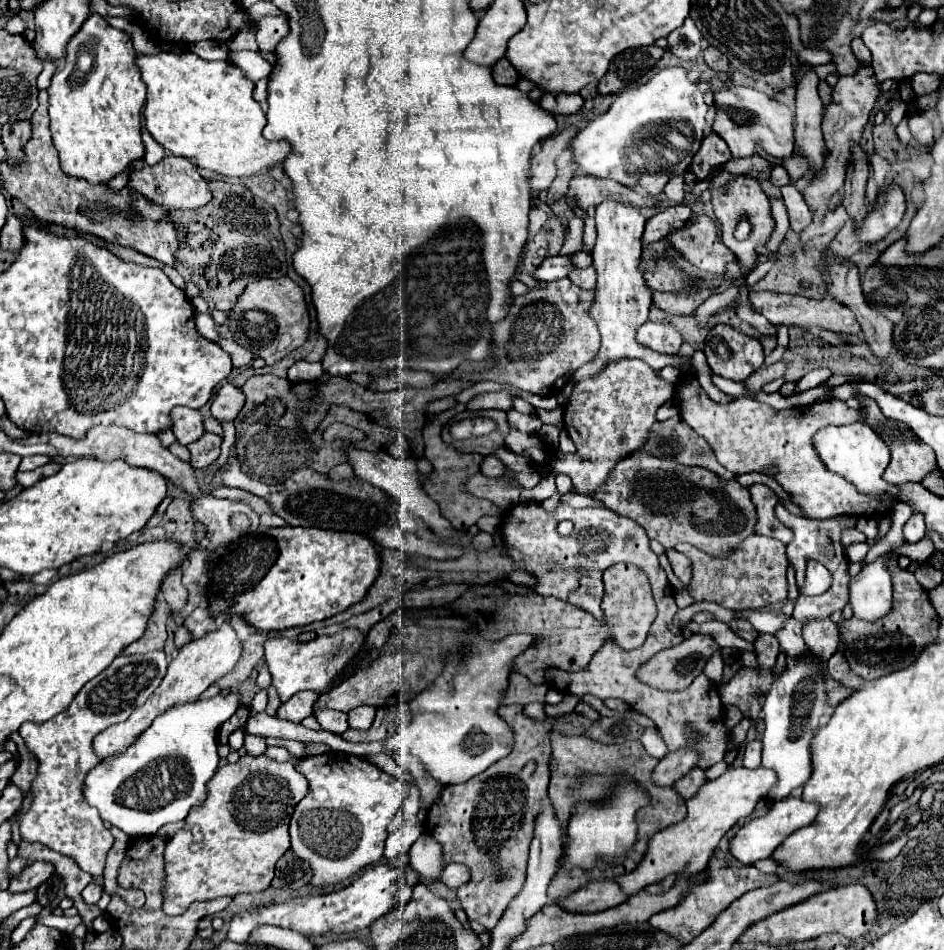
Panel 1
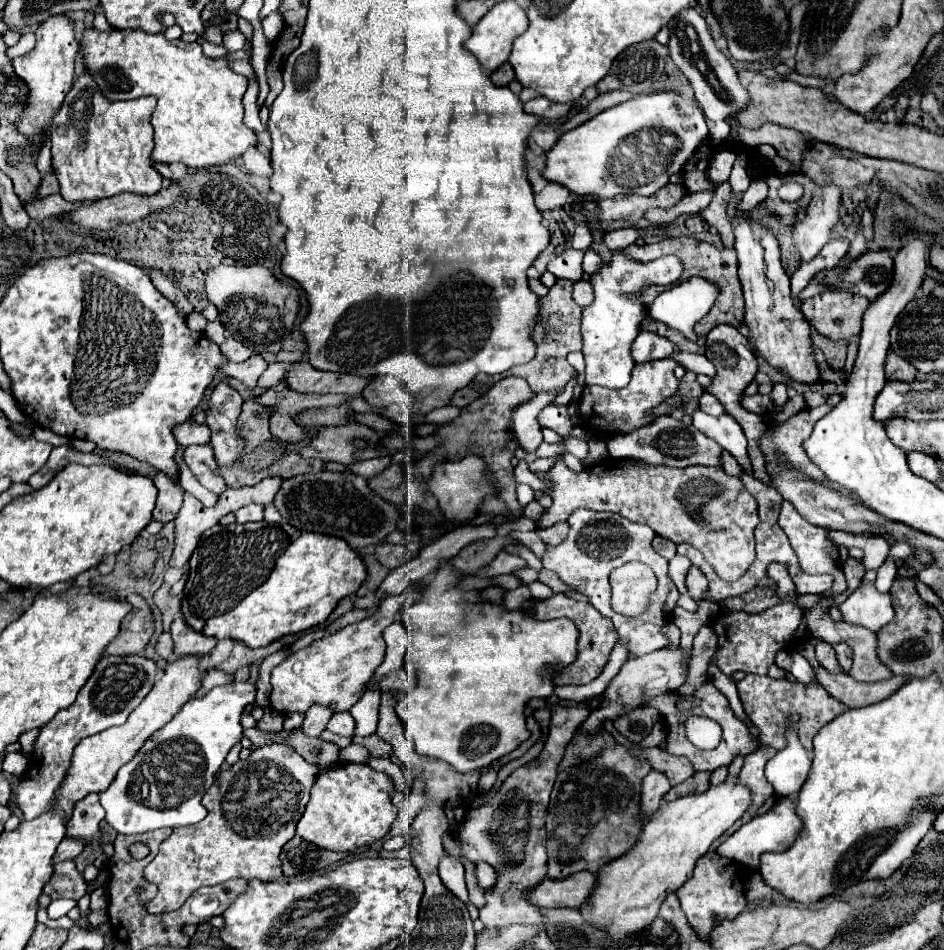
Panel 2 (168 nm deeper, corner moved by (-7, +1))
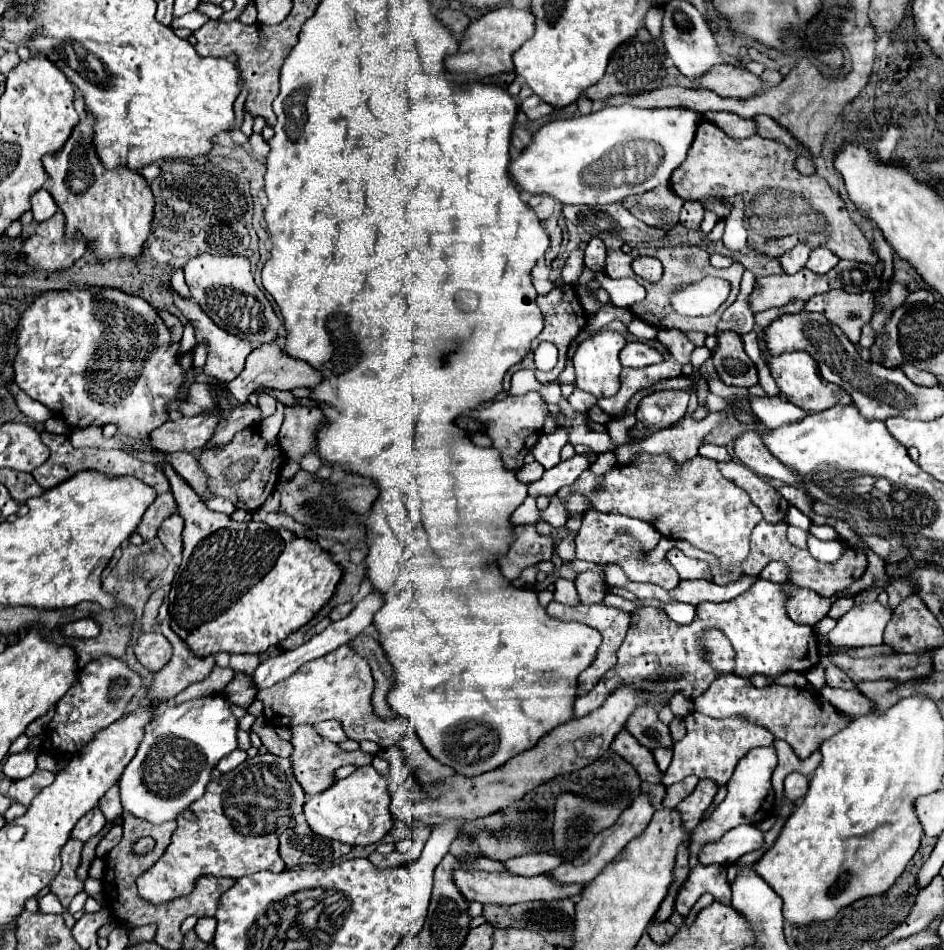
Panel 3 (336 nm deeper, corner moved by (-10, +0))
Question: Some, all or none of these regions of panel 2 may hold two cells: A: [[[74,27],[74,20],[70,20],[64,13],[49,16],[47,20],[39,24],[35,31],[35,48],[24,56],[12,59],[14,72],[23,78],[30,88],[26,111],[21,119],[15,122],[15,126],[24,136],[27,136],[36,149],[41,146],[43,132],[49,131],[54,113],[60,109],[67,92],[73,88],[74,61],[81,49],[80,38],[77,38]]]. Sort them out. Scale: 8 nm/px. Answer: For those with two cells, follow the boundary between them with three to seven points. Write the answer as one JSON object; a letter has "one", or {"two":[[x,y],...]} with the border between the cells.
{"A":"one"}

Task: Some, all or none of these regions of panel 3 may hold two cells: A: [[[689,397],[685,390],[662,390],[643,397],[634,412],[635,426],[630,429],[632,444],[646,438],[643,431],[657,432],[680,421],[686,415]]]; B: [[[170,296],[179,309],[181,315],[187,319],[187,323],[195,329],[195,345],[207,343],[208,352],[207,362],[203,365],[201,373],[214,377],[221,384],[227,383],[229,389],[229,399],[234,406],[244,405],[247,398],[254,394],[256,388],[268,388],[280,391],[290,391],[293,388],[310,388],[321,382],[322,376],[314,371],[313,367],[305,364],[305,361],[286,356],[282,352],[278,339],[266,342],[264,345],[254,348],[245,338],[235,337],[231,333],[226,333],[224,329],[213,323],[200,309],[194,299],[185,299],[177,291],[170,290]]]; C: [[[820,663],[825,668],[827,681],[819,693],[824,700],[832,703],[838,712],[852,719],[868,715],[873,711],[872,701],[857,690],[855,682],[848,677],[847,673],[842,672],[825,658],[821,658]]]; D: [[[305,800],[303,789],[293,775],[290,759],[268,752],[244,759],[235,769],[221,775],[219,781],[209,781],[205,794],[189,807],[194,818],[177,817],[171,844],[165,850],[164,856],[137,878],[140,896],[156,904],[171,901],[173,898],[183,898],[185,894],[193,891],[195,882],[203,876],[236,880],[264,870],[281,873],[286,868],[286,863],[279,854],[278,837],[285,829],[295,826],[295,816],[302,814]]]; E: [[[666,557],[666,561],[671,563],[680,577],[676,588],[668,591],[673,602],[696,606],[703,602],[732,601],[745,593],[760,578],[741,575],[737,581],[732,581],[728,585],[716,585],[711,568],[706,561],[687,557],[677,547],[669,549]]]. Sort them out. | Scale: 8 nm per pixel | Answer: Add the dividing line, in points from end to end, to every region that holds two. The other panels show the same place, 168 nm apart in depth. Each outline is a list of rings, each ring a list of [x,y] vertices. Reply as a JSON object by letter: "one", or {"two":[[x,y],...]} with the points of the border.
{"A":"one","B":{"two":[[253,347],[245,358],[241,370],[227,383]]},"C":{"two":[[826,685],[839,689],[855,688]]},"D":"one","E":{"two":[[680,580],[704,578],[713,582]]}}

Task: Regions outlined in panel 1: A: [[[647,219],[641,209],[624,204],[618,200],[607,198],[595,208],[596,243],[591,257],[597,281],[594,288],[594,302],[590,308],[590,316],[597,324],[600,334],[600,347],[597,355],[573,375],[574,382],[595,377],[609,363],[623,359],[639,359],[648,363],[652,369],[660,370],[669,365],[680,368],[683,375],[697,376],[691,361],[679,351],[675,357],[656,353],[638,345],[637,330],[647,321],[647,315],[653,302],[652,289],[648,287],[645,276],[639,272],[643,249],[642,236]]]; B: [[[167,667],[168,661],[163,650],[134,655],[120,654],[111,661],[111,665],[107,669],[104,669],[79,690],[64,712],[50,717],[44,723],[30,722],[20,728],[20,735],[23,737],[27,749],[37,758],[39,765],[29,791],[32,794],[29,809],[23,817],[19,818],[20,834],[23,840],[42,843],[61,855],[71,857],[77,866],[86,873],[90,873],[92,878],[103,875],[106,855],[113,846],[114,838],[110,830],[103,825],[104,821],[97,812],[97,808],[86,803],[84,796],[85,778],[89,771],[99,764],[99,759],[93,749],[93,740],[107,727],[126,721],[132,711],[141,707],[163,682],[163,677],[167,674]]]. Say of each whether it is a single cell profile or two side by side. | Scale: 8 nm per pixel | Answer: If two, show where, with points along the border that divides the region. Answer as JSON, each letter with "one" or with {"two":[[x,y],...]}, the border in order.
{"A":"one","B":"one"}

